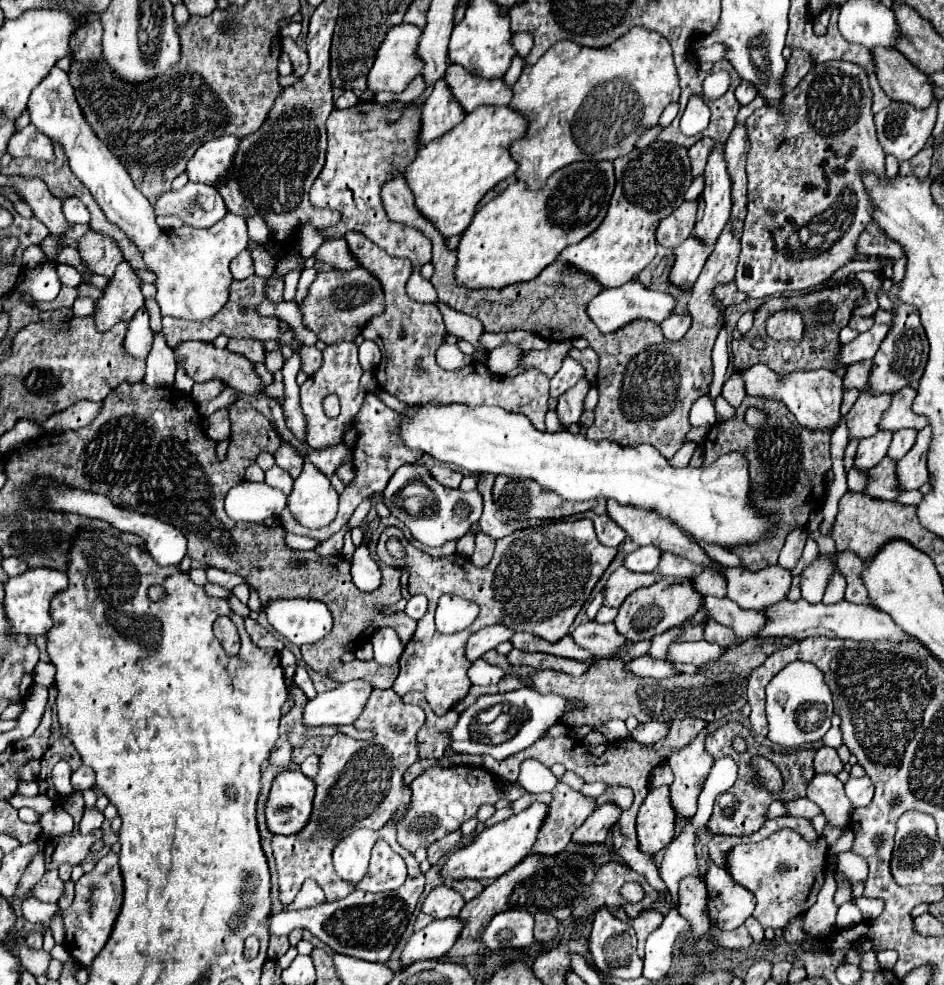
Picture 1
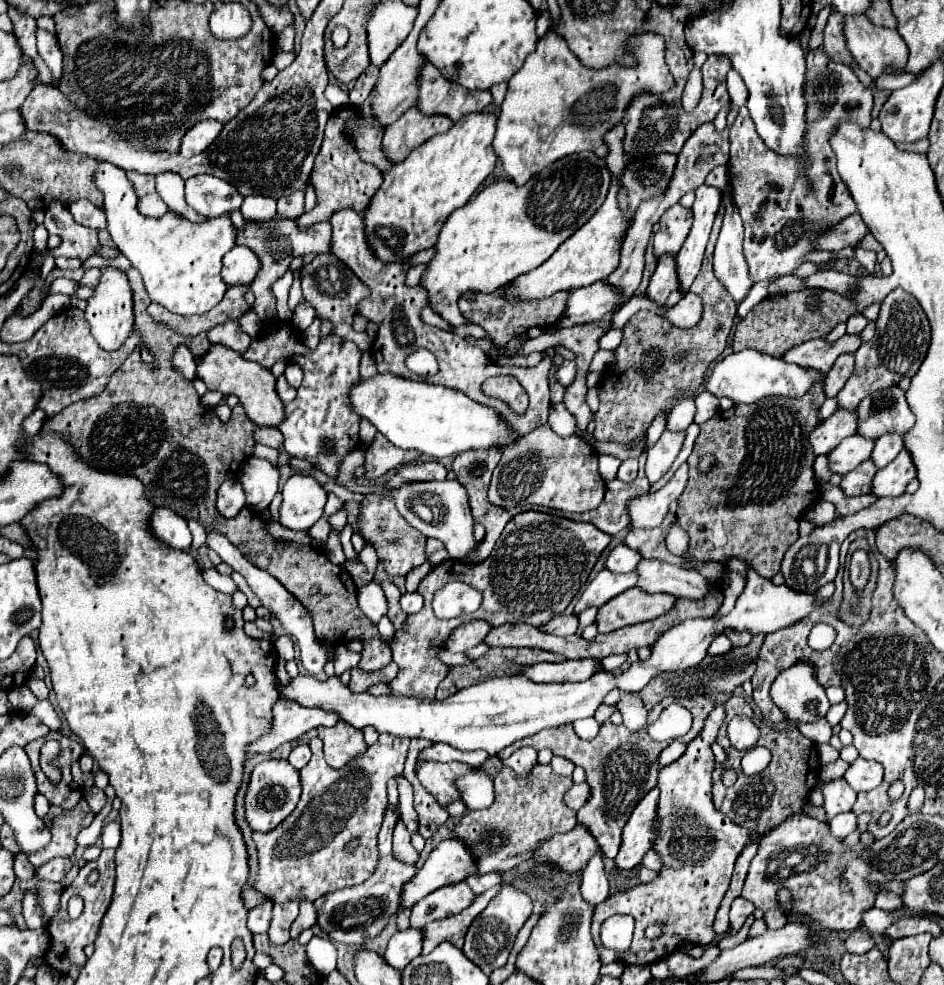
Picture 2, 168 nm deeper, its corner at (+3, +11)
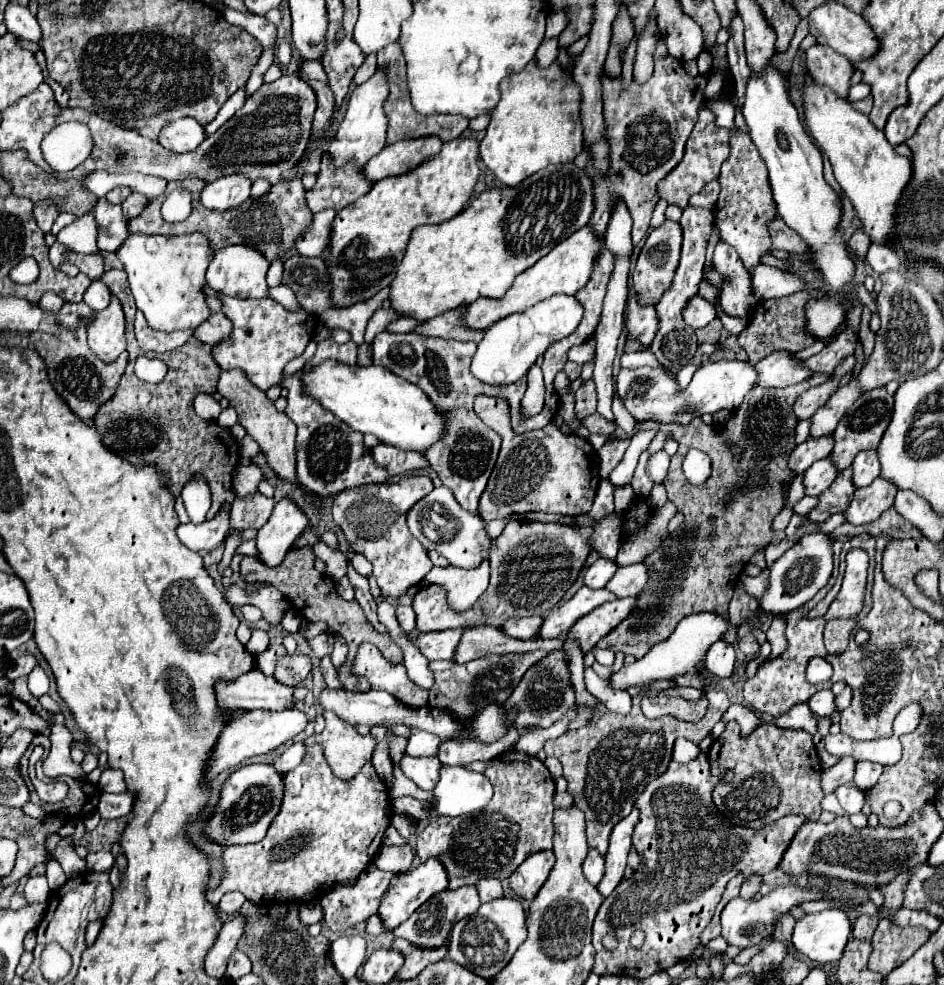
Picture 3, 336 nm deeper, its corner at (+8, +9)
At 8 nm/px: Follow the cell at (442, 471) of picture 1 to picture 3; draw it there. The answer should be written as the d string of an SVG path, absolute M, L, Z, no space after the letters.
M414 474L406 476L398 482L384 484L366 484L358 488L348 488L334 498L332 516L334 522L342 528L346 540L354 548L368 558L374 566L374 576L382 590L384 598L400 598L406 590L418 584L432 568L432 560L426 554L426 548L410 534L404 514L424 498L434 488L430 476Z

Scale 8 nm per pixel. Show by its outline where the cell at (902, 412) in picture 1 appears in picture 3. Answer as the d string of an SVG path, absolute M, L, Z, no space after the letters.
M876 388L868 394L862 394L862 398L858 398L846 410L844 418L834 430L834 450L832 450L832 460L840 470L848 468L852 464L852 458L856 458L858 452L872 450L880 444L880 438L884 436L884 430L892 420L892 410L894 410L894 396L890 396L886 388Z

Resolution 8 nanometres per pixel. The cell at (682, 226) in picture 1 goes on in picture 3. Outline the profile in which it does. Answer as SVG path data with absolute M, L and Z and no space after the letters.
M666 220L664 224L660 224L658 228L654 228L638 256L636 268L634 268L634 288L638 292L640 304L656 304L662 296L662 292L670 286L672 278L674 278L674 270L678 266L680 260L680 246L682 246L682 230L678 222Z

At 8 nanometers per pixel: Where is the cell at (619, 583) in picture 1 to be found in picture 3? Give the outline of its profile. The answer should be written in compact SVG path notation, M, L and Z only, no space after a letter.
M582 586L568 602L564 602L560 608L552 610L546 614L544 624L540 628L540 638L556 638L560 634L564 634L566 630L570 630L570 626L574 626L584 614L592 612L594 608L602 606L608 600L614 600L616 596L608 590L608 588L600 588L600 590L588 590L586 586Z

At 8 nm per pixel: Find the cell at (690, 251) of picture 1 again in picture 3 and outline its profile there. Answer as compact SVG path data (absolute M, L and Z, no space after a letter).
M636 296L628 300L626 308L626 330L628 336L640 340L644 346L650 346L652 338L658 332L658 318L656 318L656 306L640 306L636 302Z

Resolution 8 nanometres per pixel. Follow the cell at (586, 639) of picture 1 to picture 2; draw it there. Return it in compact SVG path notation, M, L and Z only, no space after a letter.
M557 614L547 624L541 624L539 630L547 632L547 634L555 634L555 636L571 636L571 634L575 634L577 626L579 626L577 616L573 616L573 614Z

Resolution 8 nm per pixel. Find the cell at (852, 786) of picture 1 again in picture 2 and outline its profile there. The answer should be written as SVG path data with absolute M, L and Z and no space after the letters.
M857 758L847 774L845 780L849 782L849 786L857 792L869 792L873 788L877 788L883 782L883 768L877 762L869 762L863 758Z

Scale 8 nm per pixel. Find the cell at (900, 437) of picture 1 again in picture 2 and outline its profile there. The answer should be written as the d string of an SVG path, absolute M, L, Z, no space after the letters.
M883 436L875 442L875 448L871 452L871 460L877 470L885 468L897 454L901 452L901 436Z

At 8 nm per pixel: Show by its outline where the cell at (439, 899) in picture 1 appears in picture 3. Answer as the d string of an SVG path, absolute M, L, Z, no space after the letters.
M462 886L458 890L444 890L436 896L432 896L430 900L426 900L406 922L402 922L398 928L394 928L392 934L400 936L400 938L408 938L412 944L422 946L422 948L434 948L434 946L444 944L452 926L458 920L474 914L478 910L478 906L480 906L480 898L478 898L478 892L474 886Z

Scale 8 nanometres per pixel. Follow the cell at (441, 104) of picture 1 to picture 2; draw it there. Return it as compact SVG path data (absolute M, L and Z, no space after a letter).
M409 108L393 128L387 128L383 134L383 152L385 158L393 164L403 162L411 150L427 142L435 134L445 134L453 122L445 120L445 116L421 116L417 108Z

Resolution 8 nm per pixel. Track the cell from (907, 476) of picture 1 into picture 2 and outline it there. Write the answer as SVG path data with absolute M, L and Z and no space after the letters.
M901 450L901 454L883 470L879 470L871 484L871 494L875 498L885 496L901 496L907 488L907 484L915 478L917 470L913 468L913 462L909 460L909 454Z

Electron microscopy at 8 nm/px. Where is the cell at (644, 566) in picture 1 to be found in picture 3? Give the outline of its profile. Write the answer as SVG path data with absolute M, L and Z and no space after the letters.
M598 558L588 570L586 570L586 576L584 576L584 584L588 584L590 588L604 588L608 578L612 578L612 574L618 570L616 562L614 560L608 560L608 558Z

